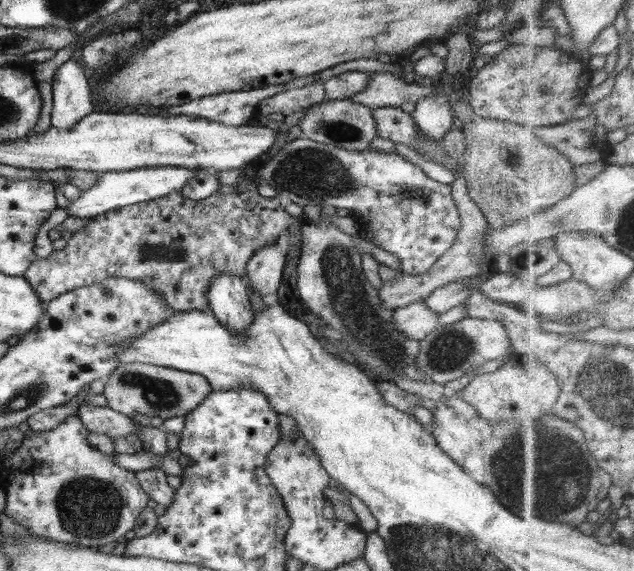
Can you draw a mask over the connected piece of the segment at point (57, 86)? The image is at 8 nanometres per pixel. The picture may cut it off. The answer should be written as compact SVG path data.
M68 60L57 69L52 82L52 126L70 130L83 116L95 111L88 79L78 60Z

